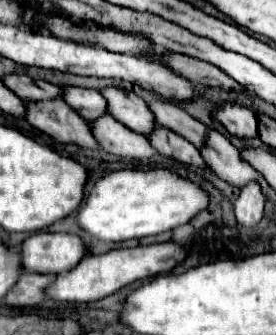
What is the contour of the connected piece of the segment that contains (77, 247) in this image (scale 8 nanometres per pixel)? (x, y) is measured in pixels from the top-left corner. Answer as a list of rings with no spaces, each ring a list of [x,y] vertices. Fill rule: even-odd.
[[[35,233],[19,245],[21,267],[31,273],[67,273],[83,255],[83,241],[67,233]]]

